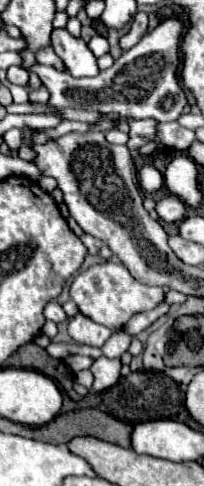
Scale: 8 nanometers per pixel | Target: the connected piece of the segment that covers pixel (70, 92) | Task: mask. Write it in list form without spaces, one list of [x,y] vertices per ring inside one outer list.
[[[171,17],[159,23],[151,33],[147,33],[135,47],[125,51],[113,67],[101,71],[97,77],[75,79],[69,73],[61,73],[47,65],[33,65],[31,73],[39,75],[51,93],[49,103],[53,107],[75,107],[99,113],[113,113],[117,117],[131,119],[155,119],[155,121],[177,121],[183,107],[187,105],[185,93],[177,79],[177,69],[181,65],[181,29],[183,23]]]

